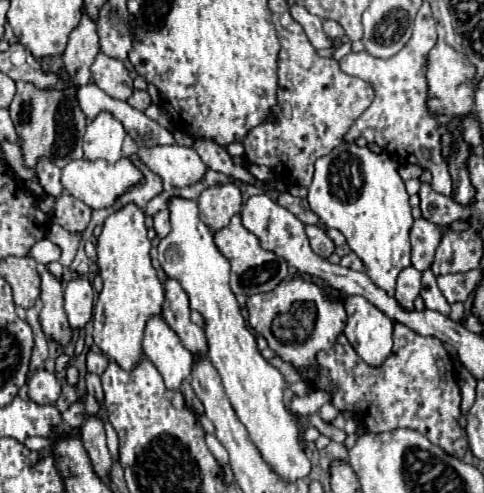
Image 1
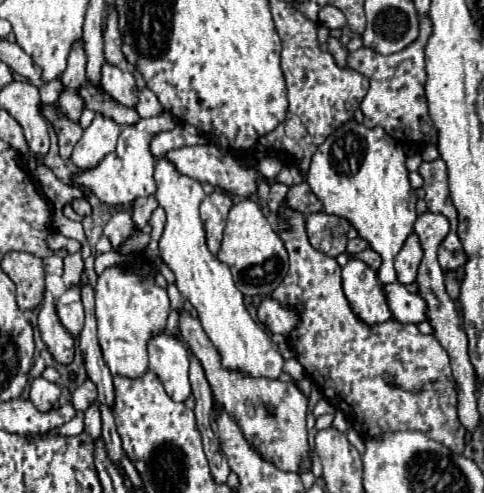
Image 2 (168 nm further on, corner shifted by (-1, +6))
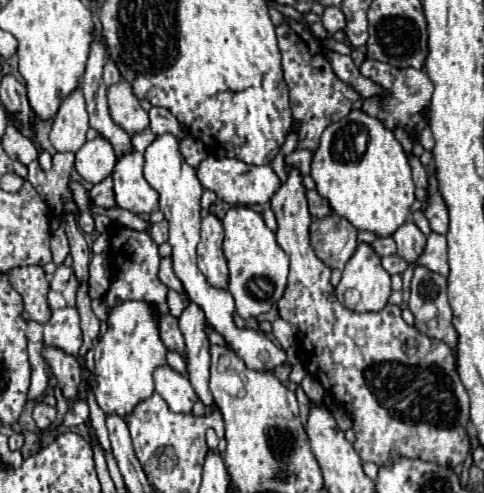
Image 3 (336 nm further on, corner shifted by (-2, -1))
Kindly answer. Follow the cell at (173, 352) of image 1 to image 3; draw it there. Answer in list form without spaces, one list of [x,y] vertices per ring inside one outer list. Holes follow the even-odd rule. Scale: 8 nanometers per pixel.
[[[164,365],[154,371],[154,383],[156,383],[156,393],[168,403],[170,411],[192,413],[192,407],[198,401],[198,395],[184,375]]]

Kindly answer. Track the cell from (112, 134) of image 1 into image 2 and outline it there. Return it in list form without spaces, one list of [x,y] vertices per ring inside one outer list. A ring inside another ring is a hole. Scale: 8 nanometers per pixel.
[[[95,114],[95,120],[83,132],[83,138],[77,142],[71,160],[81,170],[97,166],[105,154],[113,152],[119,134],[121,134],[119,124],[115,124],[109,118],[103,118],[101,114]]]

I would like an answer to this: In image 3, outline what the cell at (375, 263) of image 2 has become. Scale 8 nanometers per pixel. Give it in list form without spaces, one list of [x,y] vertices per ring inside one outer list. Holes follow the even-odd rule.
[[[400,255],[384,257],[384,259],[382,259],[382,265],[386,267],[386,271],[388,271],[390,275],[394,275],[394,273],[404,273],[404,271],[406,271],[406,267],[408,267],[408,263],[406,263]]]

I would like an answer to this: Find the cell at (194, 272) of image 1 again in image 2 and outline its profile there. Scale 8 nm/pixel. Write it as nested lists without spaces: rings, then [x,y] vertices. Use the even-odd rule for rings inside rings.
[[[165,158],[155,164],[155,182],[155,198],[167,214],[167,224],[159,240],[159,256],[173,270],[175,284],[183,298],[187,298],[197,310],[209,340],[221,356],[223,368],[239,370],[251,378],[279,378],[283,372],[283,358],[277,352],[277,344],[273,344],[267,332],[249,316],[243,304],[243,294],[233,284],[229,266],[207,248],[205,228],[199,216],[199,204],[205,198],[201,184],[189,176],[179,174]]]

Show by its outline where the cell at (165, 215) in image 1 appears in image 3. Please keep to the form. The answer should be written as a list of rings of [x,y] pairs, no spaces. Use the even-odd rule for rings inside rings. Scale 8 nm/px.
[[[168,221],[154,223],[154,225],[152,225],[152,229],[150,229],[150,237],[154,239],[154,243],[162,245],[162,243],[168,239]]]

